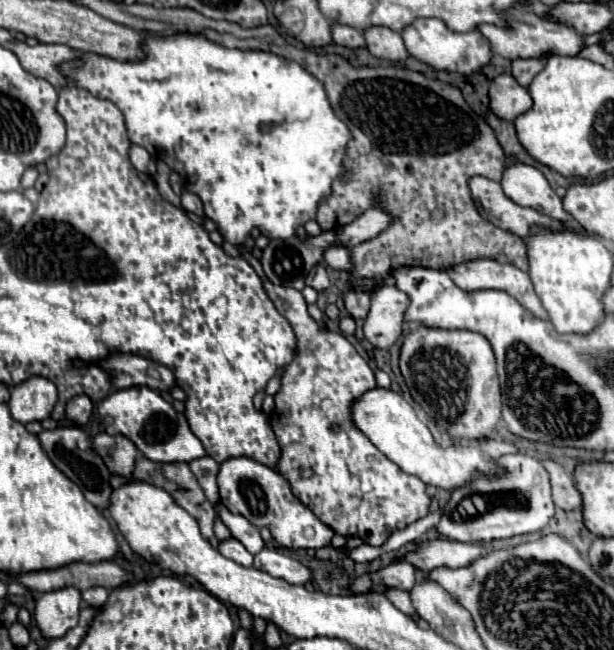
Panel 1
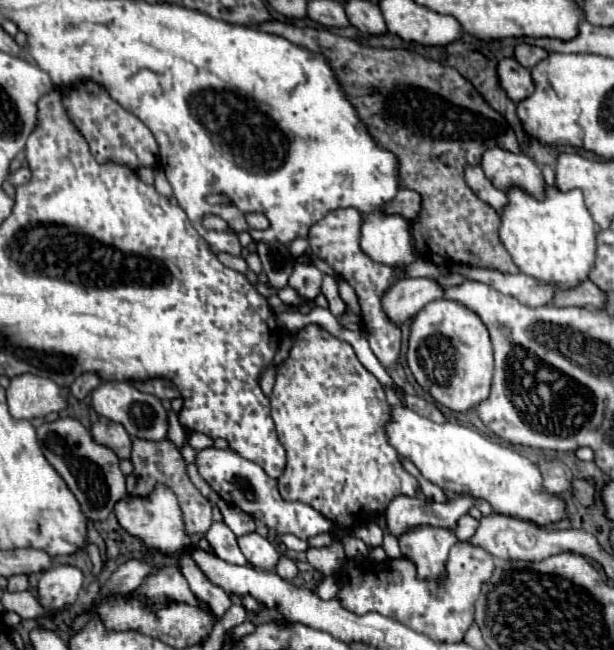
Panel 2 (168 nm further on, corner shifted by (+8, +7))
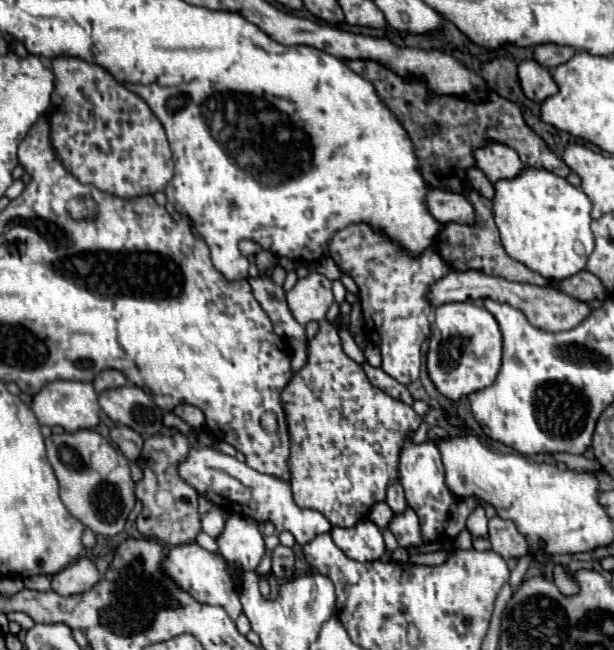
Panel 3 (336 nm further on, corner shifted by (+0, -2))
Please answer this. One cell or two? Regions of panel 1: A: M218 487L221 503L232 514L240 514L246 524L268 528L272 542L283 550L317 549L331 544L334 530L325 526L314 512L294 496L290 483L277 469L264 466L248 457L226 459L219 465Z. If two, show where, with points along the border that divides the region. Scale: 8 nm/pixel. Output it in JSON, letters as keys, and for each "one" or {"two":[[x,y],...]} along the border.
{"A":"one"}

